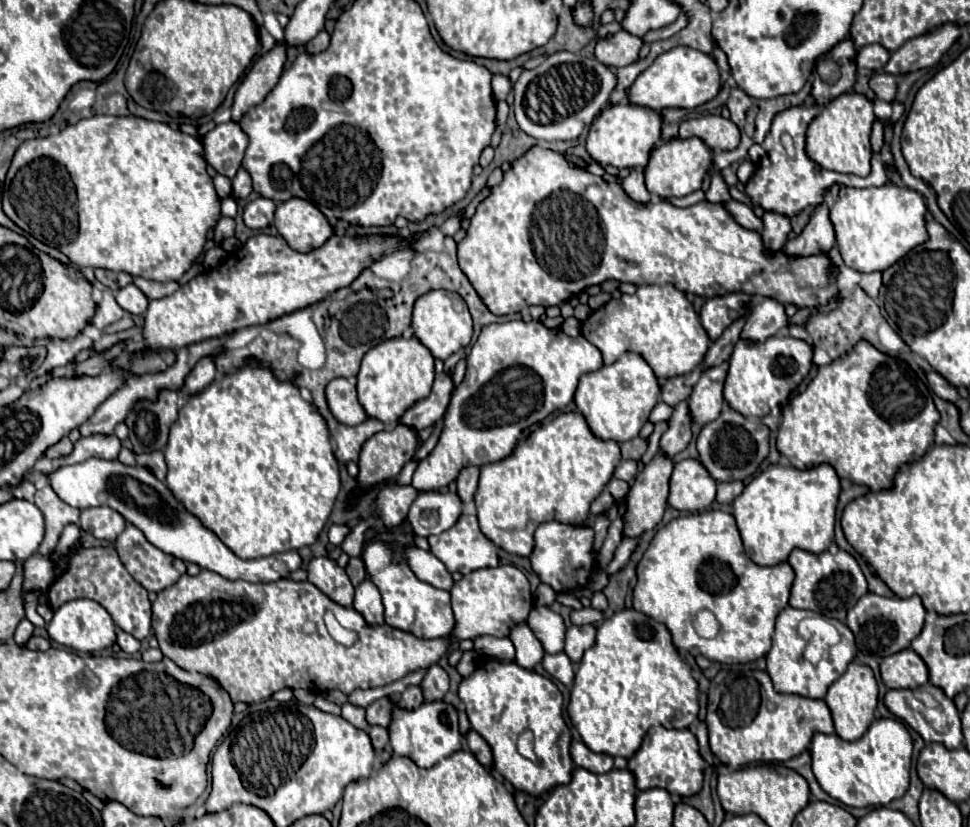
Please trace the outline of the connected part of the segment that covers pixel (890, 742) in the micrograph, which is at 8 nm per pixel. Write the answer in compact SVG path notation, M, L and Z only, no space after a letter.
M877 719L871 723L867 733L859 741L843 741L837 735L817 733L811 743L813 773L821 787L837 801L849 807L869 807L869 805L889 805L893 799L905 795L909 787L909 767L911 767L913 741L905 725L897 719Z

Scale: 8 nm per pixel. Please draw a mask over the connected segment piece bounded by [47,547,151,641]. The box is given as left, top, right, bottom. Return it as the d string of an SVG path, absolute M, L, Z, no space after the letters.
M77 547L67 571L51 583L47 597L53 611L73 599L93 599L109 611L119 629L127 631L135 639L143 641L151 635L151 602L147 591L127 573L115 547Z

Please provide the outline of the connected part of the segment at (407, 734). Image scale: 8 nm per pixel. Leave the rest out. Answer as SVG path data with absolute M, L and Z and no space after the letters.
M443 701L423 703L421 707L413 711L403 711L397 707L393 711L393 721L389 725L389 739L391 739L391 747L395 755L409 757L419 767L433 767L443 757L461 749L457 709Z

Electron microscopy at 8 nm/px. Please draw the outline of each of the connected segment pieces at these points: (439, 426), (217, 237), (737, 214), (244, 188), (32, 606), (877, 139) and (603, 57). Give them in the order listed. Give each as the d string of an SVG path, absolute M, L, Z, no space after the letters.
M443 419L439 420L436 425L434 432L432 433L431 437L429 437L424 444L416 451L412 460L420 460L421 458L427 457L429 453L435 448L437 441L439 439L439 435L443 429Z
M221 217L219 223L215 225L215 235L213 235L213 241L215 245L219 247L223 239L227 237L233 237L235 235L235 221L231 217Z
M729 201L729 203L725 203L725 207L737 219L737 223L741 223L745 229L753 229L753 231L761 231L763 229L761 217L757 217L755 211L751 207L747 207L745 203Z
M241 167L237 171L237 175L233 177L233 197L237 199L245 199L251 193L251 177L249 173Z
M27 591L27 593L25 593L25 617L27 617L35 627L45 627L43 617L37 613L39 597L41 597L41 591Z
M875 119L873 131L871 131L871 147L873 147L873 153L877 153L881 149L881 143L883 143L883 123L879 119Z
M627 31L607 35L595 47L595 57L609 67L625 67L639 59L639 49L643 41Z

